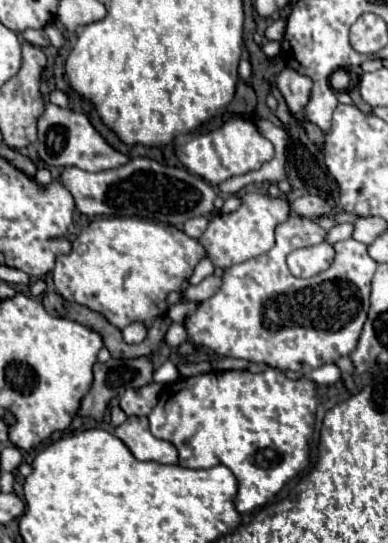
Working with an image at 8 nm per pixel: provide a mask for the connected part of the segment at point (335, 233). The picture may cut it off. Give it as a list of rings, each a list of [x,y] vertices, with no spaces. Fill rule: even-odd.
[[[339,224],[339,226],[335,226],[335,228],[331,228],[331,230],[327,232],[329,244],[335,244],[335,242],[339,242],[339,240],[347,240],[347,238],[351,238],[351,236],[353,236],[353,224]]]

